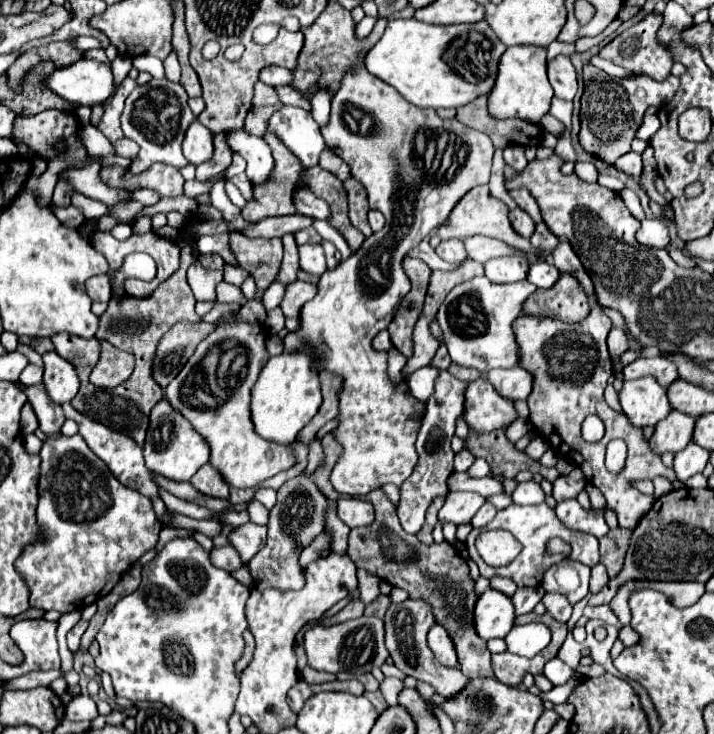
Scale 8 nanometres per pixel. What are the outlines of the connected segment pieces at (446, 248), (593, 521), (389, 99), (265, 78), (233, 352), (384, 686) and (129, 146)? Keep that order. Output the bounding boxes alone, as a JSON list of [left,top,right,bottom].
[[435,239,467,263],[557,499,609,539],[283,65,493,495],[259,67,291,87],[165,313,295,489],[381,679,403,707],[113,137,139,157]]

